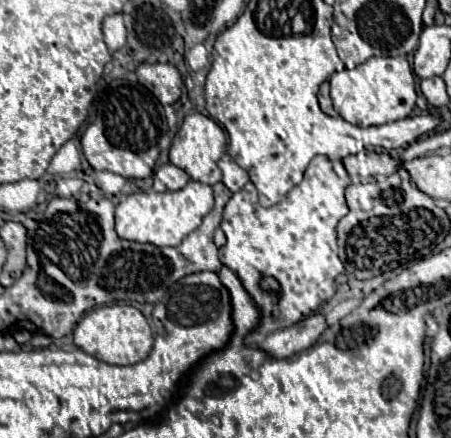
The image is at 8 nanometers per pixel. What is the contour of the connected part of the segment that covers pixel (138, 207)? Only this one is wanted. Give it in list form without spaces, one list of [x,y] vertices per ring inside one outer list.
[[[193,179],[179,191],[165,191],[165,193],[137,191],[133,195],[127,195],[115,209],[117,235],[121,235],[121,239],[153,243],[157,247],[175,247],[201,225],[203,217],[211,211],[211,207],[213,207],[211,185]]]

